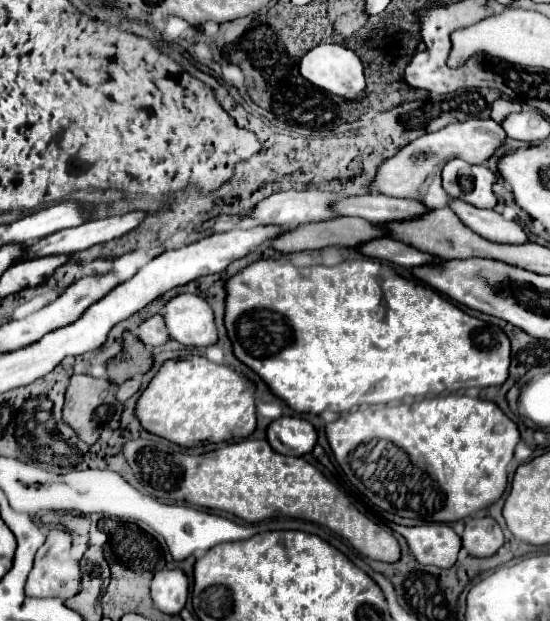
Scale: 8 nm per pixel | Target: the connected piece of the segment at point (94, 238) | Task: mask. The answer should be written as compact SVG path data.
M130 211L126 215L104 217L104 219L88 221L86 225L80 225L74 229L52 233L34 243L34 257L44 257L50 253L84 251L92 245L106 243L134 231L144 219L146 219L144 211Z

